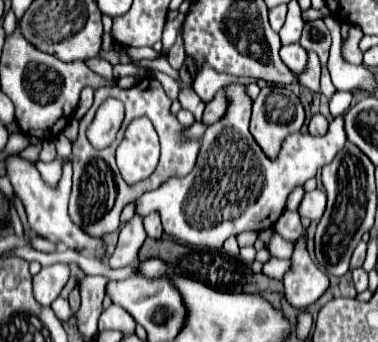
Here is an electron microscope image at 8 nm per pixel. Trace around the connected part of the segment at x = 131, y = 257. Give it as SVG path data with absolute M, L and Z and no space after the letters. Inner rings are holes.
M135 215L133 219L129 219L121 231L119 231L119 241L117 247L113 251L113 255L109 257L109 267L117 269L117 267L127 267L133 261L137 261L137 253L145 241L145 229L143 229L143 217Z

